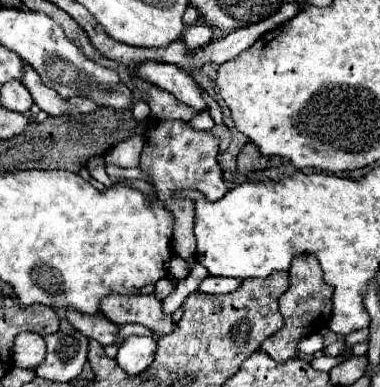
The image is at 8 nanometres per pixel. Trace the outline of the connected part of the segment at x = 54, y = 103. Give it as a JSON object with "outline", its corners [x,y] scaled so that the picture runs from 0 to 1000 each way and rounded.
{"outline":[[[66,163],[66,183],[61,183],[61,199],[55,199],[55,214],[66,214],[66,225],[76,230],[76,240],[87,245],[87,261],[92,271],[129,292],[129,297],[171,297],[176,292],[176,261],[161,256],[150,245],[150,235],[129,230],[108,199],[97,194],[97,183],[87,183],[87,173],[76,173]]]}

